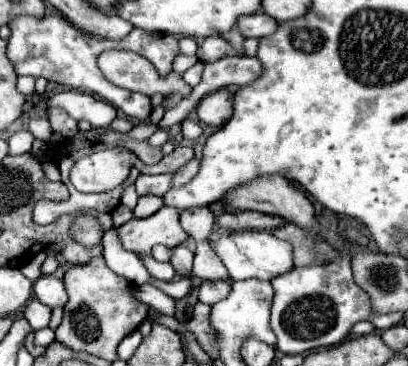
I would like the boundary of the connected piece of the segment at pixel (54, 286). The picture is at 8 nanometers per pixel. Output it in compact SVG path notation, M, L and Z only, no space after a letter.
M40 276L34 282L34 294L42 304L46 304L50 308L64 306L68 300L66 290L64 290L64 282L54 276Z

